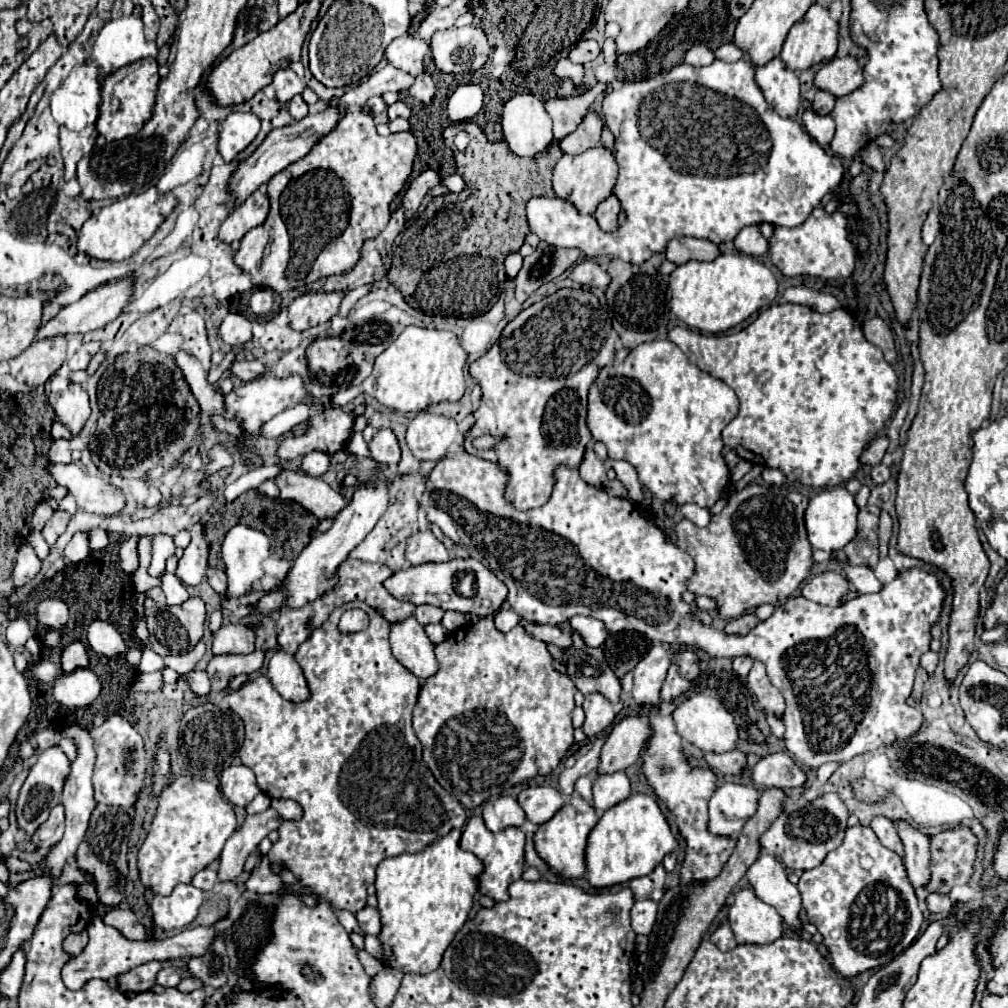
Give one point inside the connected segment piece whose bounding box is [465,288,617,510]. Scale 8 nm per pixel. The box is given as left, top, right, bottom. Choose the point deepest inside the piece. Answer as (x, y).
(568, 334)

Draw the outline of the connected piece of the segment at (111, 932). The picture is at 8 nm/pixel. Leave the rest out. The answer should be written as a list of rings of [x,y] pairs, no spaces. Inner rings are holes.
[[[93,916],[89,926],[89,944],[85,946],[85,950],[79,956],[71,956],[71,960],[65,964],[65,968],[61,970],[63,976],[63,984],[69,990],[79,990],[83,988],[85,982],[93,980],[93,978],[101,978],[101,980],[109,980],[115,978],[139,964],[151,962],[151,960],[179,960],[179,958],[193,958],[193,956],[203,956],[209,946],[213,944],[215,938],[221,936],[221,930],[213,924],[213,926],[197,926],[197,928],[187,928],[171,938],[165,940],[143,940],[143,942],[135,942],[135,940],[127,940],[121,932],[117,932],[115,928],[103,924],[103,920],[99,916]]]

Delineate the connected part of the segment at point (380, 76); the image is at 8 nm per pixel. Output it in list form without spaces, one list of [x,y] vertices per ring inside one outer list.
[[[387,64],[385,68],[369,76],[369,80],[365,80],[361,86],[347,92],[335,102],[343,106],[365,106],[371,96],[383,96],[385,92],[405,92],[409,90],[409,84],[413,84],[413,74],[401,72],[399,68]]]

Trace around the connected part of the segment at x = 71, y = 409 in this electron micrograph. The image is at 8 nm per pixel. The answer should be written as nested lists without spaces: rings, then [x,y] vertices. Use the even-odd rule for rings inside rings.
[[[57,376],[57,384],[51,384],[49,404],[53,406],[59,422],[73,434],[81,432],[91,414],[87,390],[81,384],[73,384],[67,376]]]

